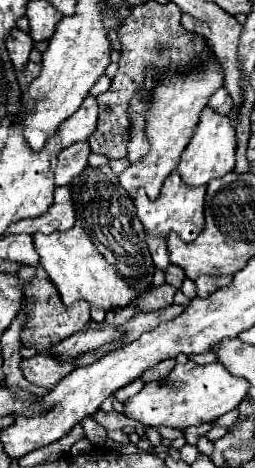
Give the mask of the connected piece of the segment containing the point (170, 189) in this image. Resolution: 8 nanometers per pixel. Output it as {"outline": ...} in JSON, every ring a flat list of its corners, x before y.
{"outline":[[173,169,169,173,169,177,165,179,161,193,155,201,151,201,143,189,137,191,133,203,137,207,137,215,145,227,147,233,157,235,157,237,167,237,171,231,179,233,183,241,193,241,199,231,203,229,203,199,205,199,205,187,189,187,183,183,183,179,179,177,179,171]]}

